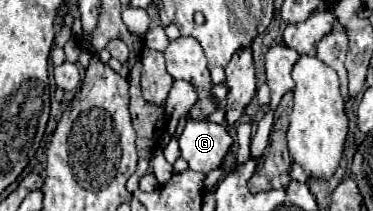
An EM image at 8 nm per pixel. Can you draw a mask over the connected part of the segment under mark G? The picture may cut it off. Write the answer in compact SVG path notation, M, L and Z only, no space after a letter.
M189 121L179 137L181 157L189 163L189 169L203 173L219 167L231 143L229 131L209 121Z

